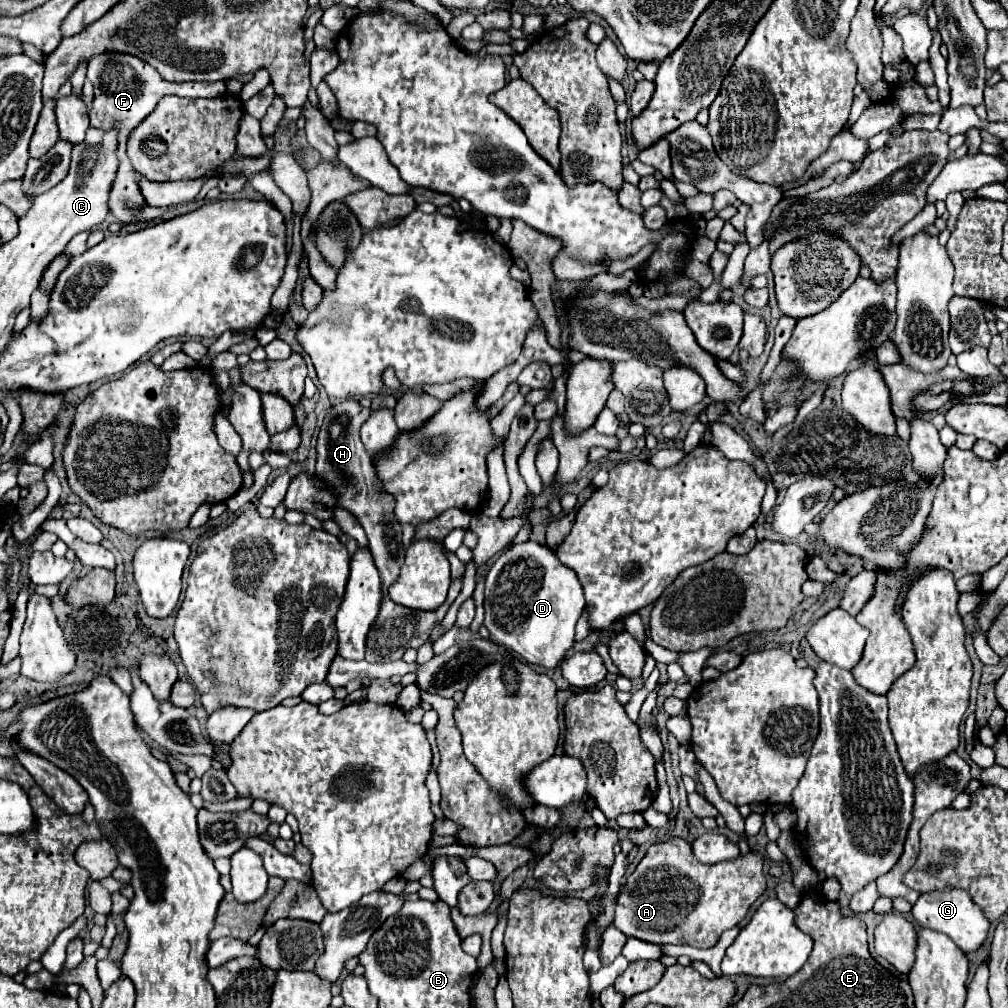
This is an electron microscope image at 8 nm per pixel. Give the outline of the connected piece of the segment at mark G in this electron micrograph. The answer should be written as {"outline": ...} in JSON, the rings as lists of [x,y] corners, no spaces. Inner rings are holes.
{"outline":[[[949,888],[949,890],[935,890],[925,892],[919,896],[919,900],[913,904],[913,916],[919,922],[919,926],[927,926],[935,932],[947,934],[963,952],[979,950],[989,934],[989,920],[983,914],[983,910],[971,900],[969,892],[963,888]]]}

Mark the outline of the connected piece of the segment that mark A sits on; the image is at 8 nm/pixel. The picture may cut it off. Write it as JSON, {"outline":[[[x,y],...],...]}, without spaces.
{"outline":[[[669,838],[651,844],[635,872],[625,880],[617,898],[615,928],[653,944],[689,944],[711,948],[719,936],[739,924],[751,904],[765,892],[763,854],[747,852],[719,864],[699,864],[691,854],[691,842]]]}

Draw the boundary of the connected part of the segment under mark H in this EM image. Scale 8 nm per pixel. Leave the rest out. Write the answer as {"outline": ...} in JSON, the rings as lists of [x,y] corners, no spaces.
{"outline":[[[343,400],[329,408],[317,436],[317,476],[339,492],[339,506],[349,510],[365,528],[369,550],[383,580],[383,594],[387,594],[387,588],[399,576],[405,550],[401,544],[401,526],[393,516],[395,500],[383,490],[379,478],[375,476],[373,462],[369,460],[367,450],[359,440],[359,428],[369,418],[369,414],[371,410],[363,408],[357,400]]]}

